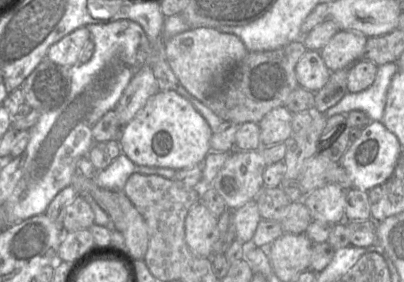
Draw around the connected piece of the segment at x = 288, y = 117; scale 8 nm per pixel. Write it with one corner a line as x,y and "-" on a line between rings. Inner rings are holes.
284,106
268,112
259,122
262,147
284,143
292,134
292,113

